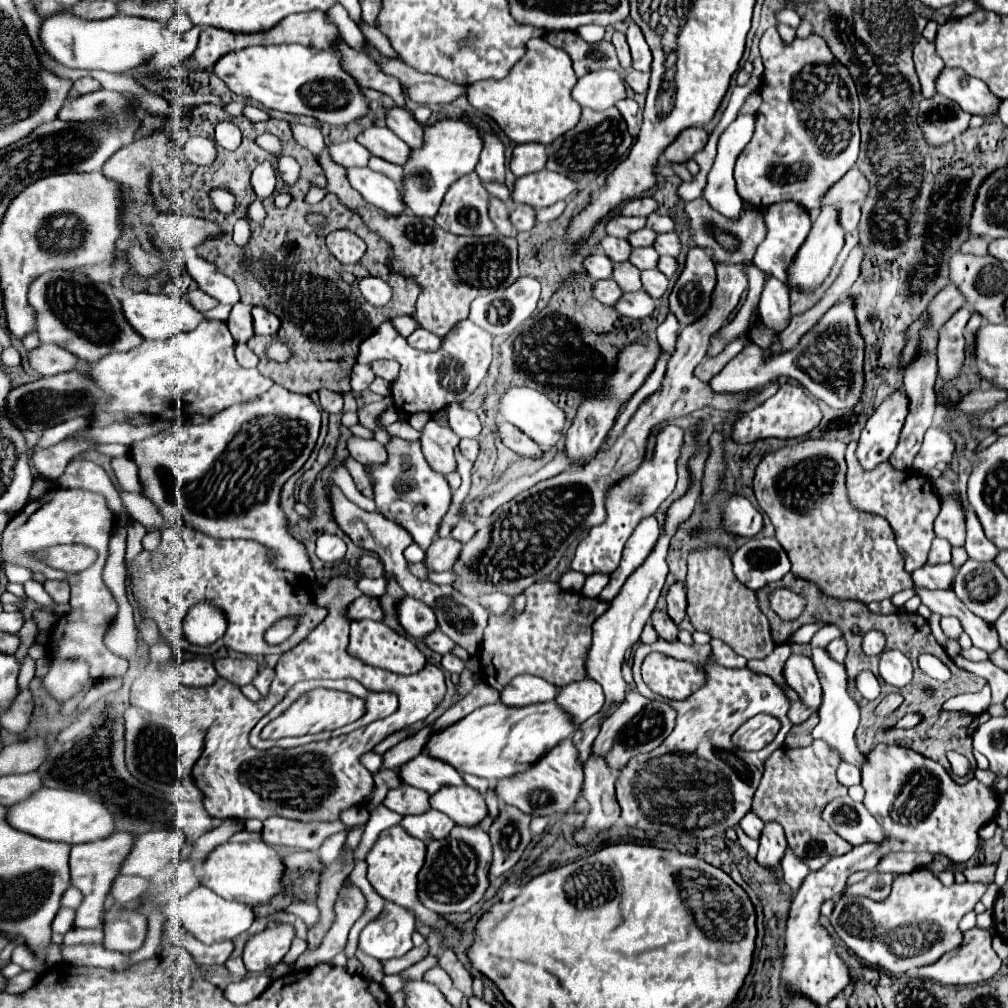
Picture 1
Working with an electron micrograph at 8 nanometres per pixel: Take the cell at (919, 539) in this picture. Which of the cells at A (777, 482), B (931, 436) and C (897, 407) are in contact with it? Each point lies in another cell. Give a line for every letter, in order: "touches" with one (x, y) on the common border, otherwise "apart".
A: touches (876, 515)
B: touches (919, 474)
C: touches (859, 463)

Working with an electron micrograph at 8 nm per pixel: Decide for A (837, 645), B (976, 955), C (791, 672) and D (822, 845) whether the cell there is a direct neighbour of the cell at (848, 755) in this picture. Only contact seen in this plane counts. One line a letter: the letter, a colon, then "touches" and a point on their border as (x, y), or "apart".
A: touches (832, 656)
B: apart
C: touches (818, 679)
D: touches (830, 747)

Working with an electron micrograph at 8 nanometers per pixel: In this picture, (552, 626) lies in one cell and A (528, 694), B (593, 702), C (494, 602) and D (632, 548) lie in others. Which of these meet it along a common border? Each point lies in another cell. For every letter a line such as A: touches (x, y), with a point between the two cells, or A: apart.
A: touches (531, 674)
B: touches (573, 681)
C: touches (499, 615)
D: touches (602, 600)

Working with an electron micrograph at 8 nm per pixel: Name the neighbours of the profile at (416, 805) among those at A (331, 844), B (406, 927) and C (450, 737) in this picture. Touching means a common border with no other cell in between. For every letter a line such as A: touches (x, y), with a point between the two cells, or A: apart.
A: apart
B: apart
C: apart

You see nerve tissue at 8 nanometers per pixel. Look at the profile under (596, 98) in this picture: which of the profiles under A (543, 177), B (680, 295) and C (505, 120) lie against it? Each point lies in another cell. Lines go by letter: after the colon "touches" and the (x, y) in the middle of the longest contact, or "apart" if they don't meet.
A: apart
B: apart
C: touches (573, 97)

